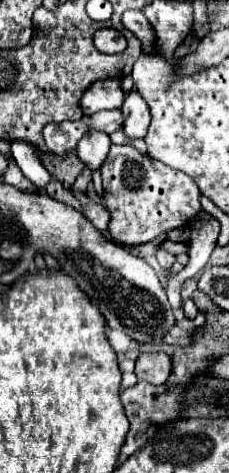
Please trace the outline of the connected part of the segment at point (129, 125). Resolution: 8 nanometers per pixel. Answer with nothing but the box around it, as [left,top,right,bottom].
[121,92,151,140]

